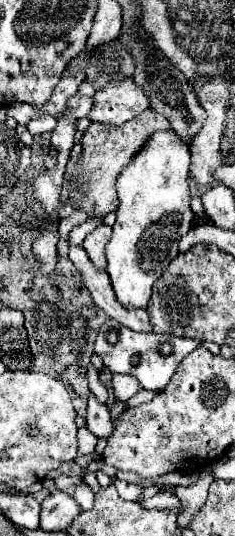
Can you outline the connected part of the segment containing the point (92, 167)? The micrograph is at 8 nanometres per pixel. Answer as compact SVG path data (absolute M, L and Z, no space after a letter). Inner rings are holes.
M147 109L133 117L131 121L123 125L109 125L109 123L91 123L89 129L83 133L81 145L83 151L77 159L75 173L71 175L71 201L75 209L81 209L87 213L87 217L103 219L111 211L117 211L119 199L115 181L121 175L121 171L131 163L131 159L145 147L145 143L157 133L157 131L171 131L171 123L157 115L155 111Z

